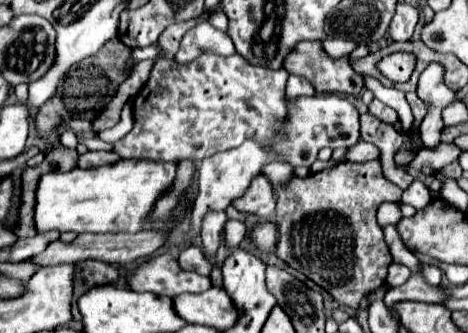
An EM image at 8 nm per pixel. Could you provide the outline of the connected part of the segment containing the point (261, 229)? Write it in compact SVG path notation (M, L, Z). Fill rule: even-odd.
M267 221L267 223L257 223L253 233L251 233L257 249L273 253L277 247L277 225Z

